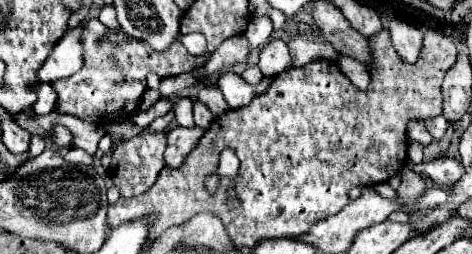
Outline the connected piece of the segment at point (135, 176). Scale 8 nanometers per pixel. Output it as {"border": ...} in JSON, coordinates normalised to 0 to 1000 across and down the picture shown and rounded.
{"border":[[[320,512],[286,535],[286,543],[269,551],[269,559],[248,567],[248,583],[239,598],[231,693],[239,701],[239,724],[252,740],[256,764],[273,764],[273,780],[294,772],[294,764],[311,756],[328,724],[337,677],[350,654],[350,622],[345,622],[350,575],[354,575],[350,520],[320,520]]]}

